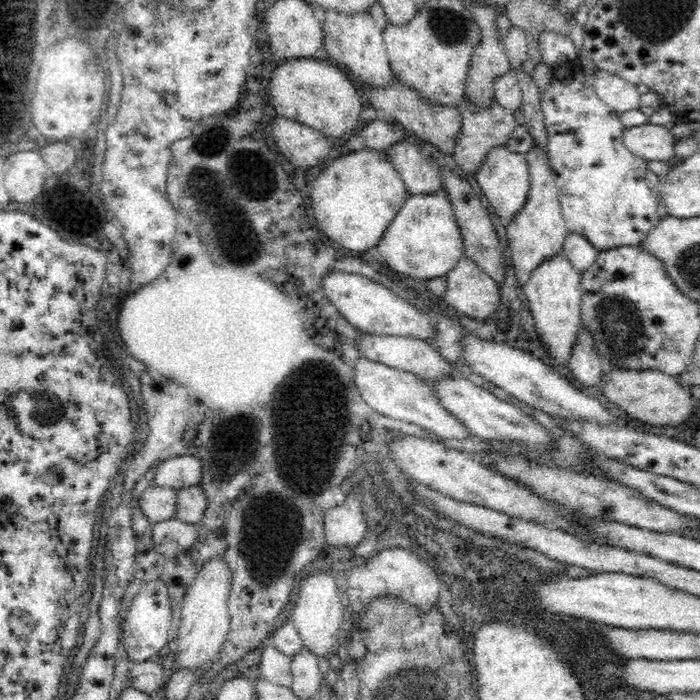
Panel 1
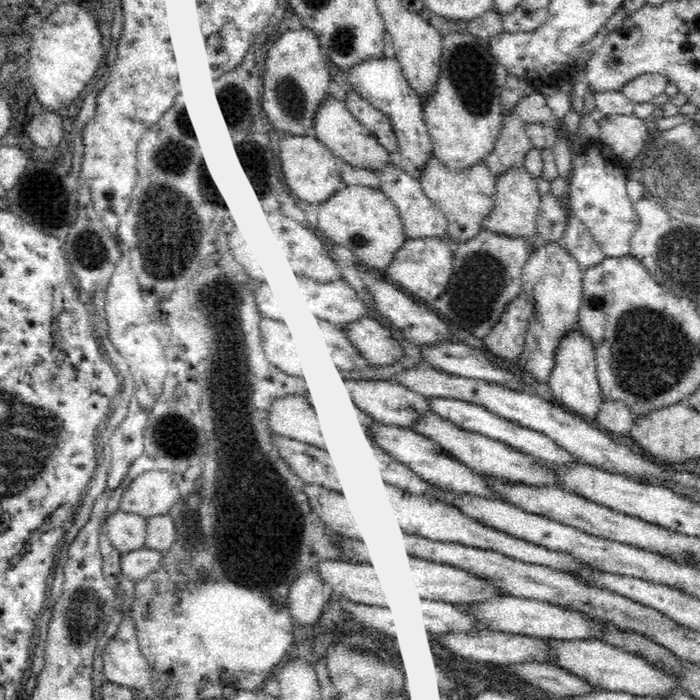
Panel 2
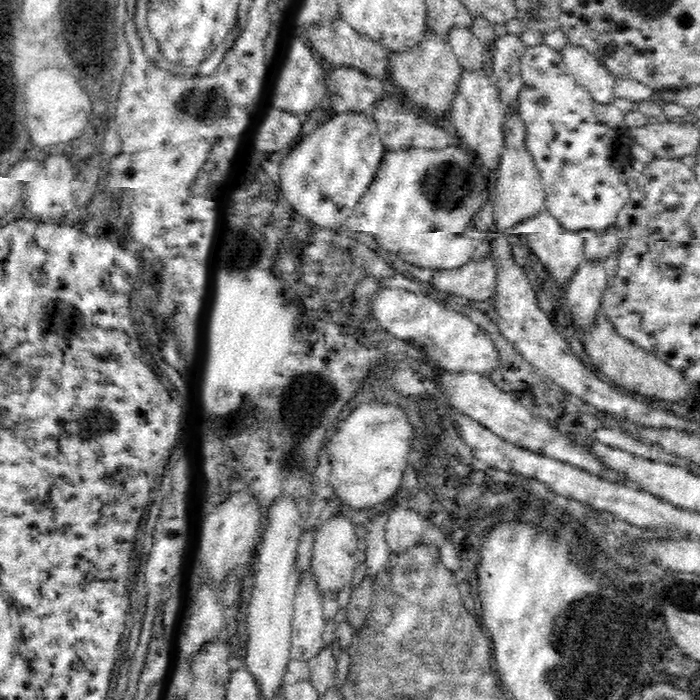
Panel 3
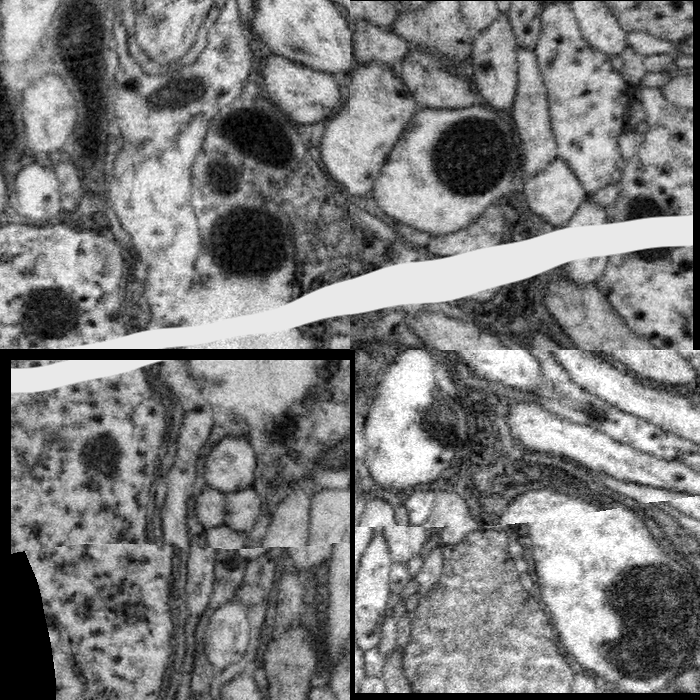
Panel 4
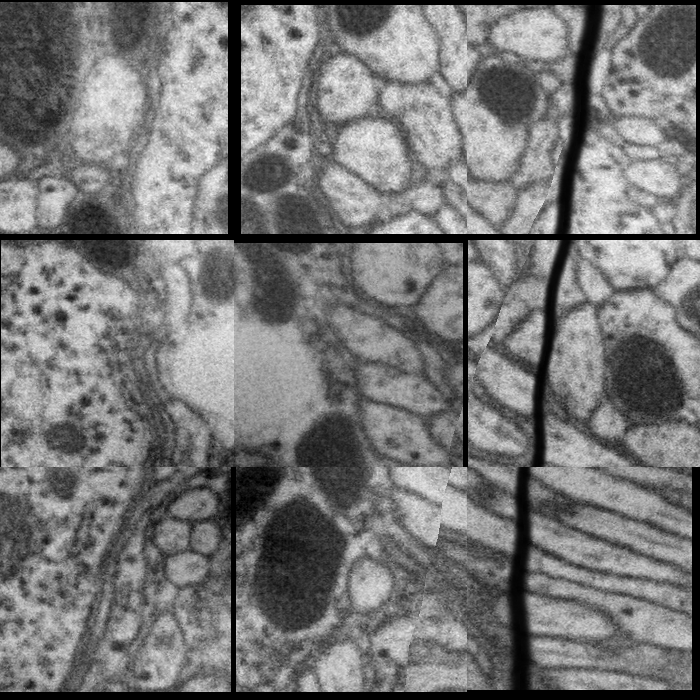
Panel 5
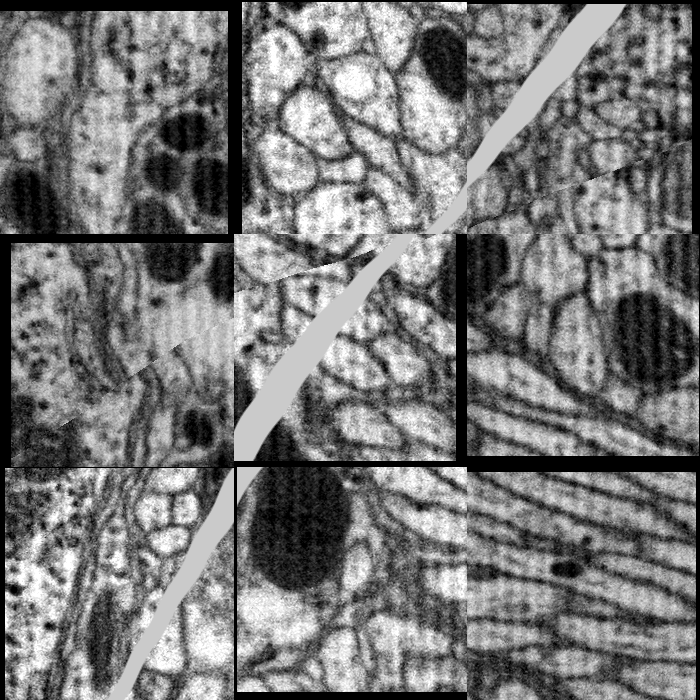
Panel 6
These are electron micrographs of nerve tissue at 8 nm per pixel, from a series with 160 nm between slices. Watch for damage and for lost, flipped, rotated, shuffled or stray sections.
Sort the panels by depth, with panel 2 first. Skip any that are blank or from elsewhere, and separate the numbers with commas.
2, 6, 5, 1, 3, 4

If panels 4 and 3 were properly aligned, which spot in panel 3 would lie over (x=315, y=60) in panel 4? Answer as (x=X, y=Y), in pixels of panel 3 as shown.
(x=283, y=91)

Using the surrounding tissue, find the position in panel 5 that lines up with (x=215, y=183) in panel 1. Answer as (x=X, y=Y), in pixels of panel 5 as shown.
(x=264, y=224)

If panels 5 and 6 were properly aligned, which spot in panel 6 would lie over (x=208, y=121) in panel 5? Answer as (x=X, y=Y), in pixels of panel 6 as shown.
(x=140, y=92)

